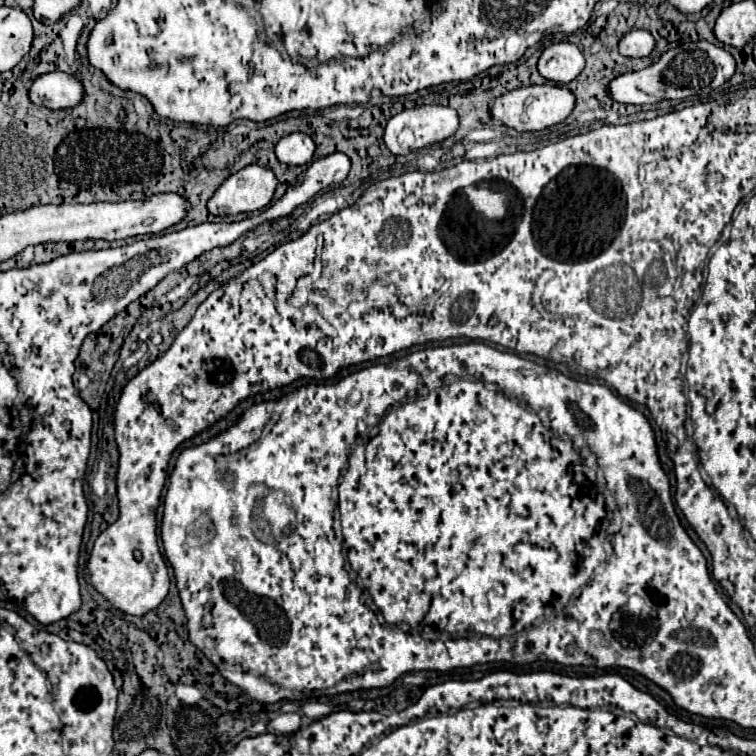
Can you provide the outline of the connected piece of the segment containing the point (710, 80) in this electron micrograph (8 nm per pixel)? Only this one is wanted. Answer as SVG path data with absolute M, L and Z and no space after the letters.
M707 40L689 42L685 46L677 46L667 50L659 62L637 70L627 72L609 82L609 96L621 104L655 104L661 100L683 100L687 96L707 96L711 90L719 88L725 80L729 80L735 72L735 60L723 48L709 44Z

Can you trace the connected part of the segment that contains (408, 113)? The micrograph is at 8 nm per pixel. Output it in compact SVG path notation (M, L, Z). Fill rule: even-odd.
M417 106L417 108L403 110L403 112L395 114L385 126L383 140L385 140L385 146L393 154L409 154L413 150L419 150L423 146L429 146L429 144L435 144L435 142L441 142L441 140L453 136L457 126L459 126L457 112L453 108L447 108L447 106ZM405 132L411 134L409 140L405 138Z

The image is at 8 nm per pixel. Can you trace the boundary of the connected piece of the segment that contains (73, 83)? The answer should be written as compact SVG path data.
M45 72L29 86L29 100L45 108L71 108L83 98L83 86L69 74Z

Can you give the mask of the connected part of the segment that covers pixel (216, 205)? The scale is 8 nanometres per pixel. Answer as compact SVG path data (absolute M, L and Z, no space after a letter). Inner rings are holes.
M253 164L231 174L209 198L207 208L213 216L255 212L271 202L275 186L275 174L269 168Z

